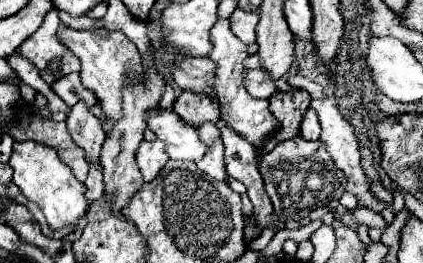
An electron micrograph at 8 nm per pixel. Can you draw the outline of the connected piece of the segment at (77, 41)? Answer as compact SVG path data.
M60 22L58 26L58 40L70 48L80 64L82 64L82 70L80 70L80 78L82 78L82 84L92 90L96 94L96 98L100 100L100 106L102 110L106 112L108 116L108 122L104 122L104 130L110 132L112 126L116 124L118 118L122 118L122 88L124 88L124 72L128 68L132 68L134 74L140 74L142 72L142 66L140 66L140 54L138 54L138 48L134 46L134 42L130 38L126 38L122 32L110 32L108 36L98 36L98 28L90 28L90 30L74 30L66 24Z

